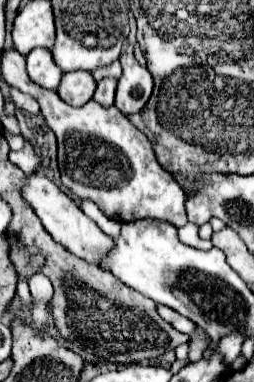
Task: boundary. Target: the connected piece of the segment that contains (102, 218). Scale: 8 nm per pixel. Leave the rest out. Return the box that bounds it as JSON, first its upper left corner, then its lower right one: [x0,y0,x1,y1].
[82,201,122,237]

